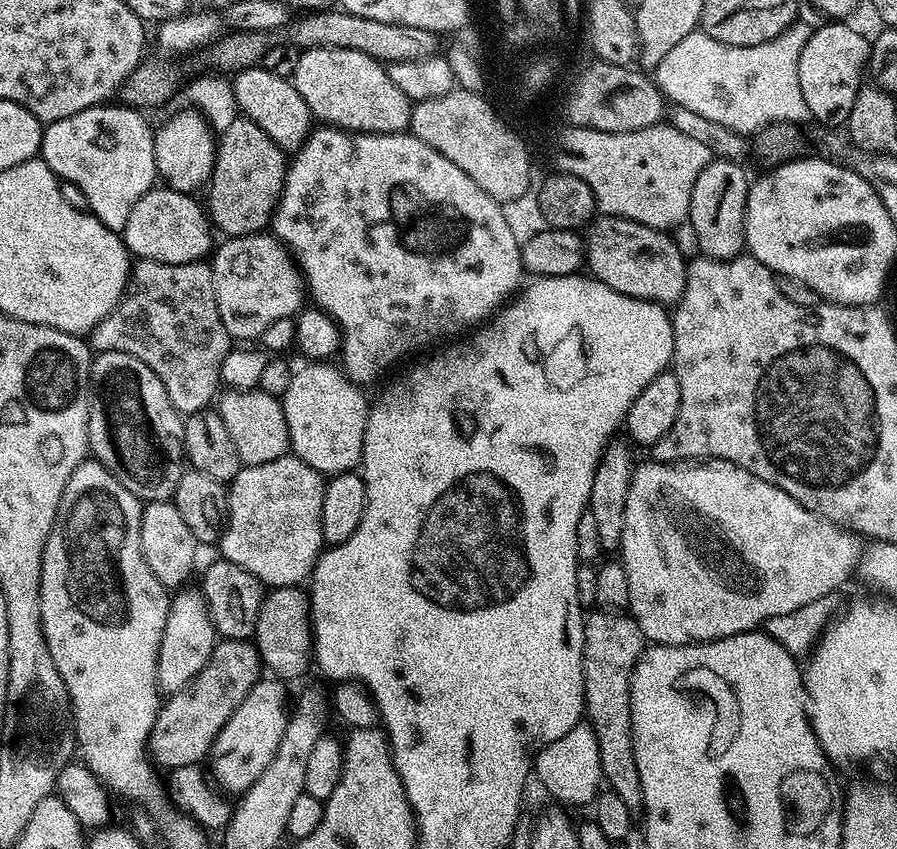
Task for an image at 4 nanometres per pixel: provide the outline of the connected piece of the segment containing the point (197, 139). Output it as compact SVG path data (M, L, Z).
M185 109L155 131L154 154L159 179L167 187L192 194L212 177L213 162L216 160L216 140L203 116L195 110Z

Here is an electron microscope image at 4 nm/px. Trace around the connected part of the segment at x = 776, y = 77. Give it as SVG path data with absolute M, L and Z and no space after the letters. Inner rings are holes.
M797 22L778 38L758 46L719 44L703 30L691 32L656 64L656 87L672 104L686 106L686 110L735 132L756 134L774 124L800 126L810 115L801 89L798 58L812 30L812 26Z

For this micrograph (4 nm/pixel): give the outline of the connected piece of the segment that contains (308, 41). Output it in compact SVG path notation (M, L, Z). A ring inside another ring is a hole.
M343 10L309 11L301 15L301 20L296 19L287 27L279 30L278 36L281 41L293 44L295 48L341 48L342 50L358 50L362 54L370 54L370 58L380 61L387 66L394 62L414 62L418 58L437 55L437 33L430 30L422 30L418 26L402 26L390 22L374 22L374 18L362 18L358 14L350 14Z

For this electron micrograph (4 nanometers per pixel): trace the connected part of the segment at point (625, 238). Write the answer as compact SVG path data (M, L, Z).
M597 215L587 225L586 235L583 237L586 268L595 279L600 280L606 286L618 290L627 296L633 296L639 300L652 300L655 304L665 306L675 305L684 292L686 282L686 256L680 253L680 248L671 240L667 231L651 228L640 224L638 221L627 220L622 217Z

